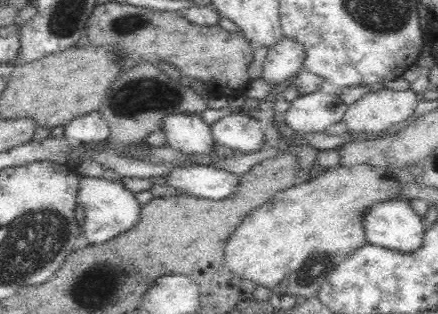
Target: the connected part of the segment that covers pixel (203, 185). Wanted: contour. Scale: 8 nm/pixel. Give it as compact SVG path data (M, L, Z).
M193 164L179 166L165 174L165 184L180 190L182 194L221 200L233 194L239 188L241 175L212 167L209 165Z

